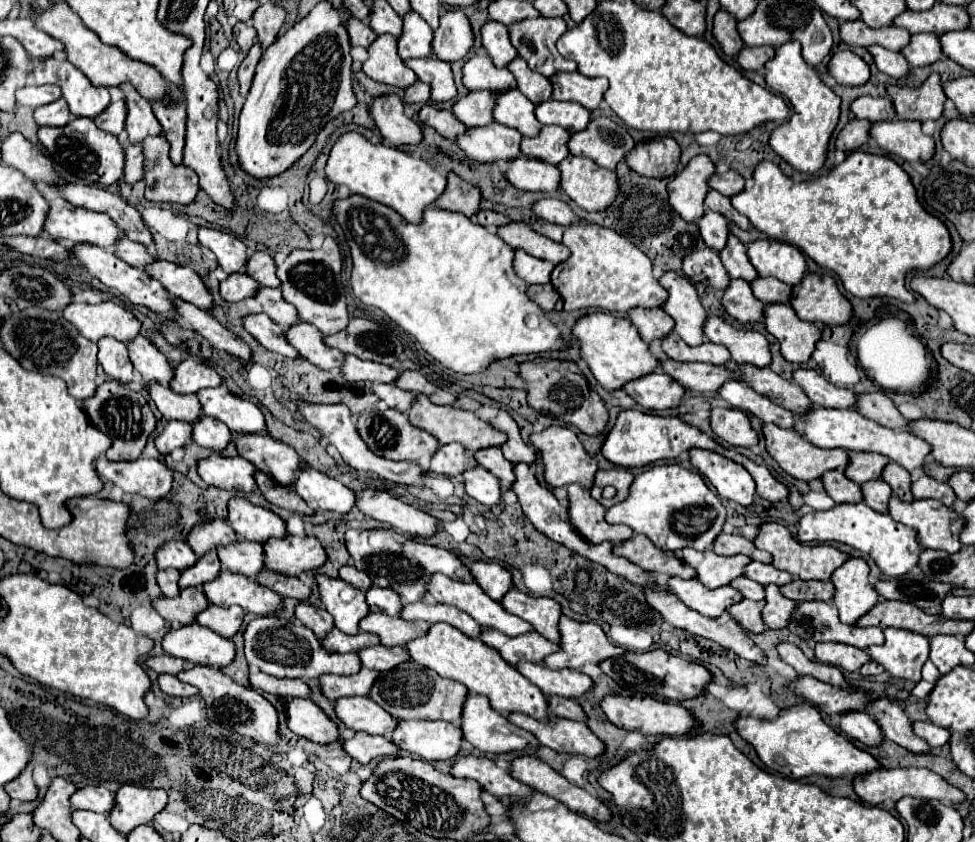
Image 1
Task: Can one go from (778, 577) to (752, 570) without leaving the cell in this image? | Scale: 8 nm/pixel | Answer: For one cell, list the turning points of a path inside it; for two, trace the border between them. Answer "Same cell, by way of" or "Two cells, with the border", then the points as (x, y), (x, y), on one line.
Same cell, by way of (763, 576)

